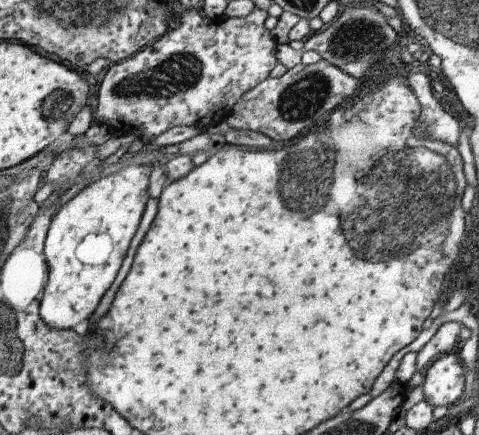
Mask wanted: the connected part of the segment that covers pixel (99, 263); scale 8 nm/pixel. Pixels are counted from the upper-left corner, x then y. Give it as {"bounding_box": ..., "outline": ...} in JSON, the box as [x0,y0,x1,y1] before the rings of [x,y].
{"bounding_box":[40,164,148,329],"outline":[[[133,164],[88,184],[60,206],[43,246],[49,276],[40,315],[49,328],[83,329],[122,267],[148,197],[148,165]]]}

